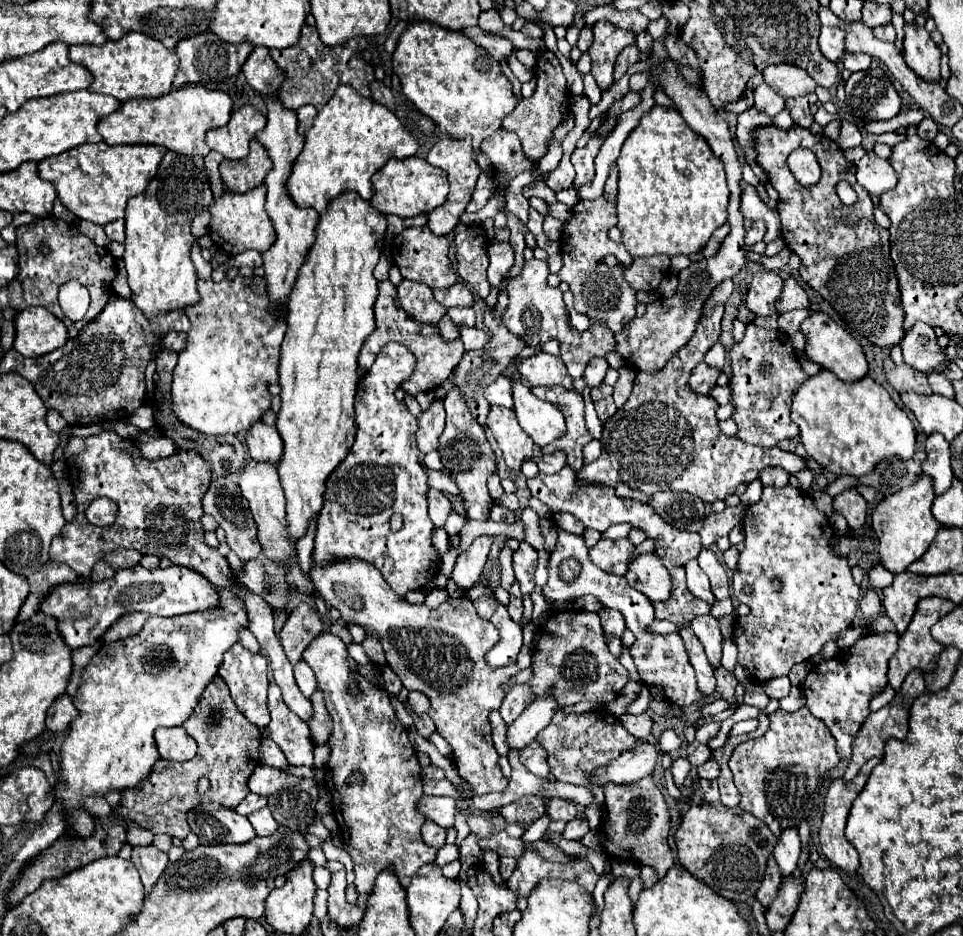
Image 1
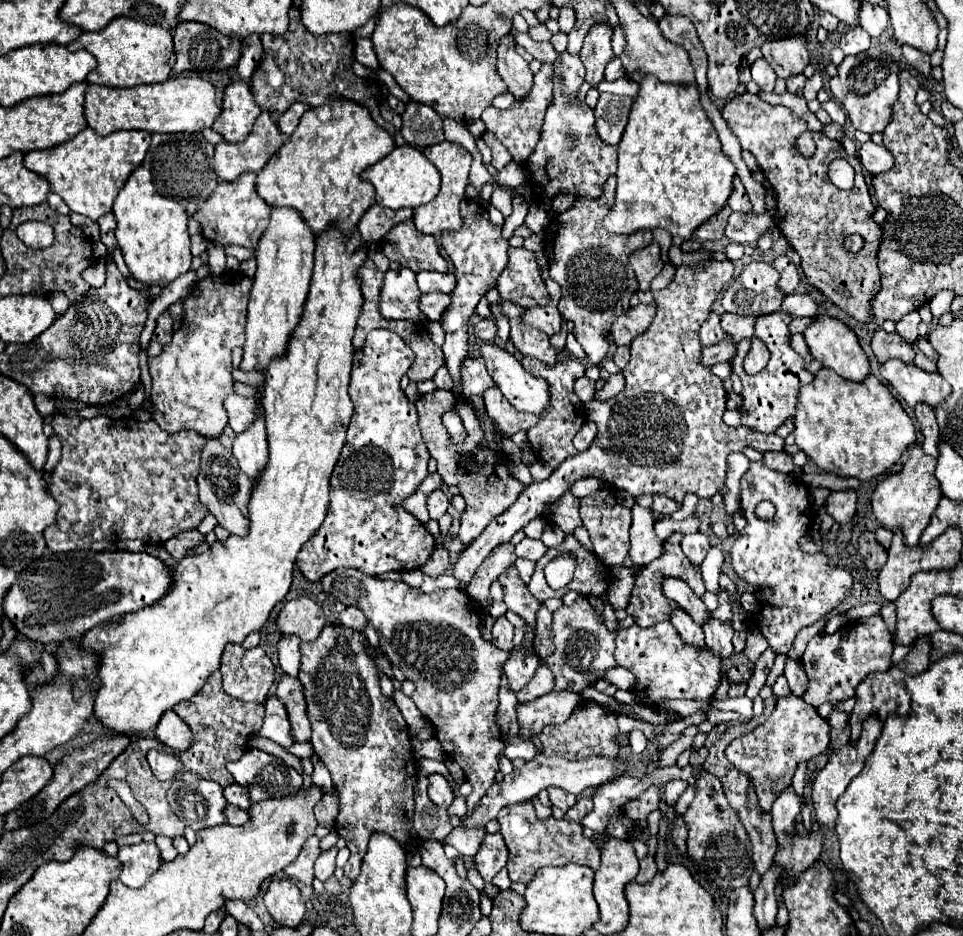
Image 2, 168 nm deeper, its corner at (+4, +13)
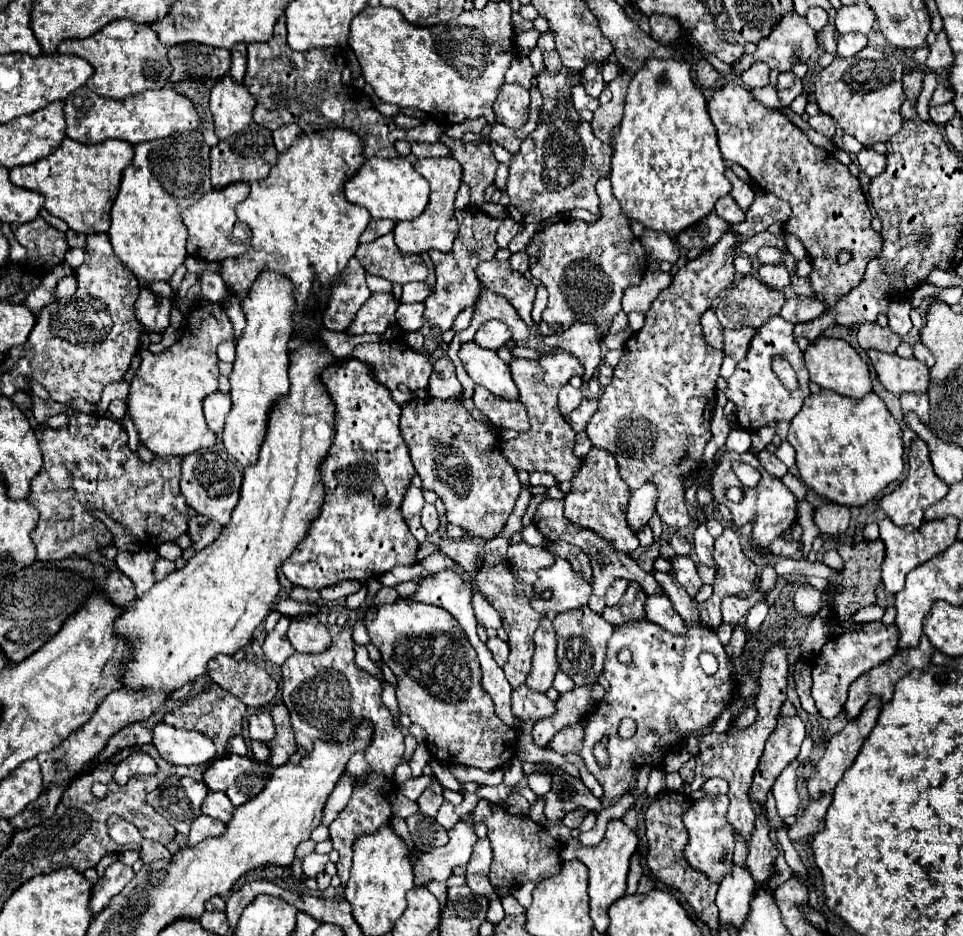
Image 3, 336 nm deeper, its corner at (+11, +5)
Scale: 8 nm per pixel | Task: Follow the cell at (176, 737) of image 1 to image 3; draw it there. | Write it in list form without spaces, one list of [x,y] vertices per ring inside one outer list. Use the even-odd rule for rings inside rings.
[[[163,722],[157,724],[153,732],[153,744],[161,758],[171,764],[207,764],[215,758],[213,740],[201,732],[177,730]]]

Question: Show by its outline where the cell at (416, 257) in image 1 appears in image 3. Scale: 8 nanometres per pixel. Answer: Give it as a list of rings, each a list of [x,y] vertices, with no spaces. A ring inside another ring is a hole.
[[[385,234],[369,244],[359,244],[355,258],[367,274],[389,280],[391,284],[407,284],[427,278],[427,266],[421,256],[405,256],[395,248],[393,236]]]

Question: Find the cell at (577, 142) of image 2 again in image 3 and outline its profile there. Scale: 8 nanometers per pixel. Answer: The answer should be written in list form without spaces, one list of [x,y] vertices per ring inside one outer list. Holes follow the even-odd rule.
[[[567,68],[557,74],[543,70],[537,76],[537,88],[543,94],[541,118],[533,134],[521,142],[519,152],[511,156],[509,164],[507,194],[511,202],[507,212],[515,222],[543,222],[575,208],[597,214],[599,198],[595,194],[595,184],[611,170],[611,146],[591,132],[591,124],[585,122],[571,104],[571,86],[579,84],[579,80],[579,74]]]

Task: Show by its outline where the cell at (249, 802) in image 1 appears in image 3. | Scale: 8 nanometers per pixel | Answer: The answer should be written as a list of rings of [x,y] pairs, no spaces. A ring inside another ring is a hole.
[[[209,792],[205,802],[201,804],[201,814],[211,816],[211,818],[221,820],[221,822],[227,822],[233,816],[233,810],[235,810],[235,806],[221,792]]]

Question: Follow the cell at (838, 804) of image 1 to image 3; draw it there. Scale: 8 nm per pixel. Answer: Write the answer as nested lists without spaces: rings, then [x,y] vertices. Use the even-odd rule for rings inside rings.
[[[871,696],[869,702],[863,706],[861,714],[859,714],[853,722],[847,722],[847,726],[845,726],[841,732],[837,732],[835,736],[831,736],[831,740],[829,740],[829,744],[827,744],[827,750],[825,750],[823,758],[819,760],[819,764],[815,766],[813,774],[811,774],[809,780],[807,780],[809,798],[817,800],[817,798],[821,798],[823,792],[833,792],[833,790],[835,790],[837,782],[843,778],[843,772],[855,762],[861,744],[865,742],[865,738],[869,736],[869,732],[875,728],[875,722],[877,722],[879,710],[881,710],[881,698],[879,698],[879,696]]]

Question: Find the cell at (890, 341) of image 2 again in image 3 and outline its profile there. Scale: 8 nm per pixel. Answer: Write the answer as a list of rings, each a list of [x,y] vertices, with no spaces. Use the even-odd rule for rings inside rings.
[[[863,322],[859,326],[857,340],[863,350],[877,348],[881,352],[895,352],[901,342],[901,336],[897,336],[889,326],[879,326],[877,322]]]

